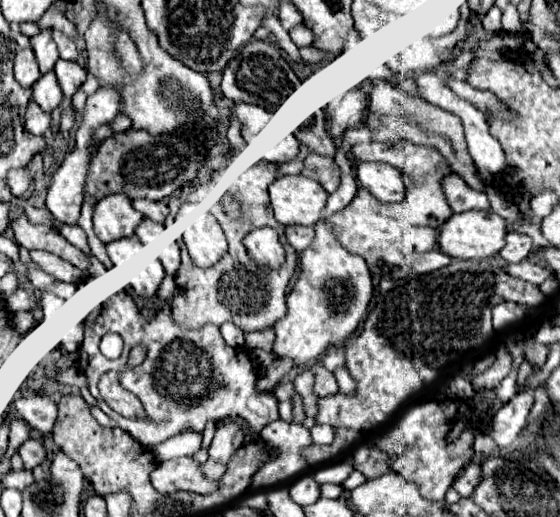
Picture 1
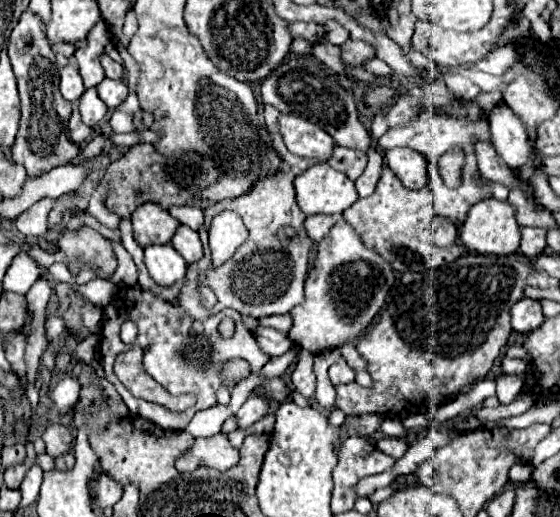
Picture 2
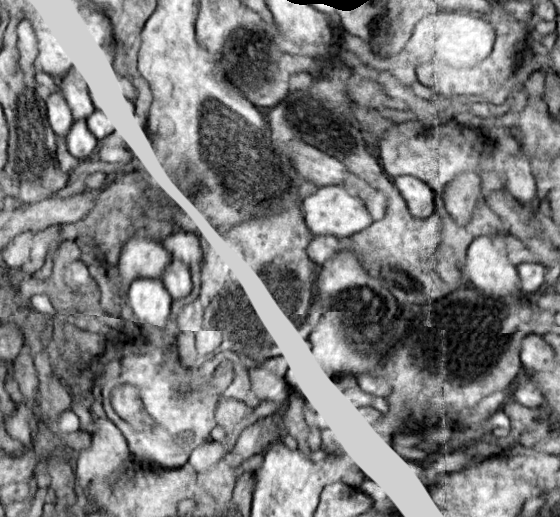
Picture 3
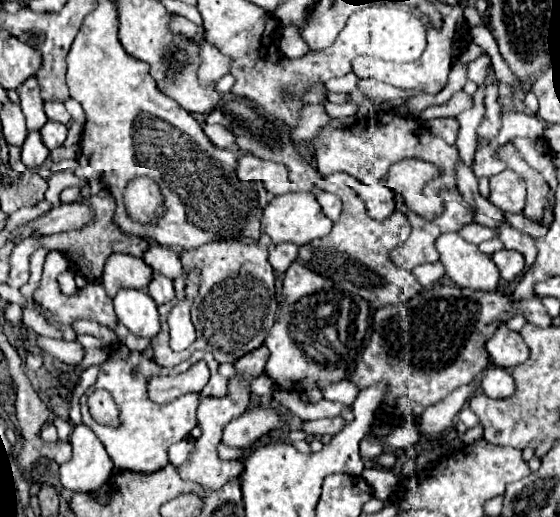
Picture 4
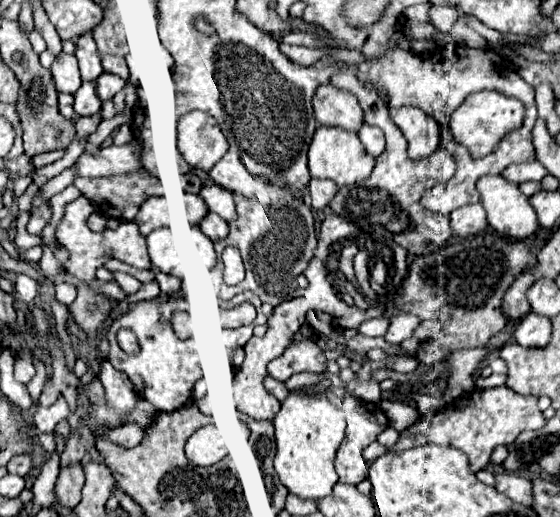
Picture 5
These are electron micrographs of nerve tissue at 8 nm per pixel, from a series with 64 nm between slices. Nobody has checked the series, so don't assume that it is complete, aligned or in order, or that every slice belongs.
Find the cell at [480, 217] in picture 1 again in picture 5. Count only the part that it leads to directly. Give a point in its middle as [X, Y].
[510, 215]

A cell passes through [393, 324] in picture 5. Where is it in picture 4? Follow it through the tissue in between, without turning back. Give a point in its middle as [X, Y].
[280, 488]

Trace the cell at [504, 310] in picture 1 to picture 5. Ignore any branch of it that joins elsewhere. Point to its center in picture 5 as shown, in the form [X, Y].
[545, 298]

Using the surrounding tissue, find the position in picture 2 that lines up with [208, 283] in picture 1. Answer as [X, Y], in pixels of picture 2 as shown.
[225, 272]

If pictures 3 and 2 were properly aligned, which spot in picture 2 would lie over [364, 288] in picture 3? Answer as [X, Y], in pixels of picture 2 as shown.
[359, 261]

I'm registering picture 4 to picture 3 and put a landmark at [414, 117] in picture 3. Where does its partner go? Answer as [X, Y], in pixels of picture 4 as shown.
[349, 111]

